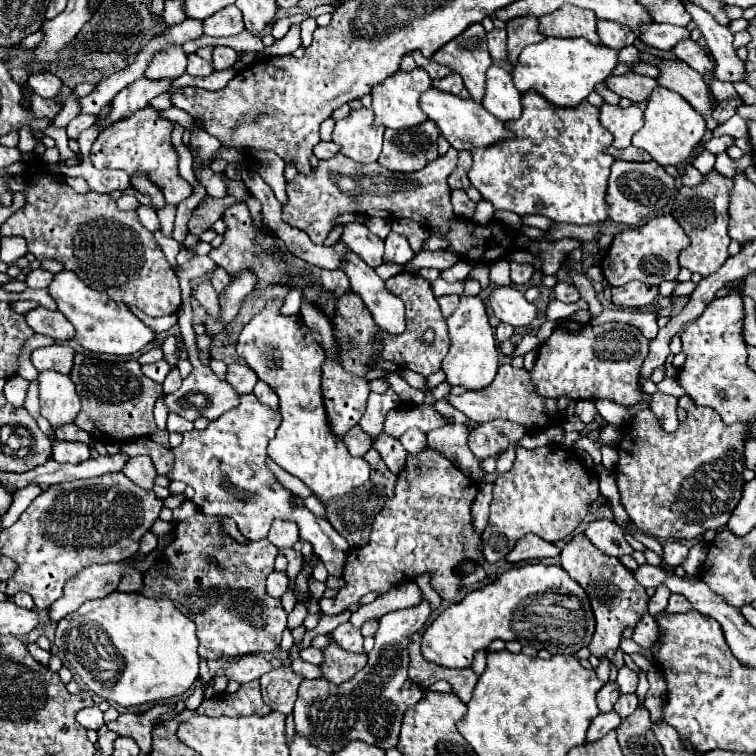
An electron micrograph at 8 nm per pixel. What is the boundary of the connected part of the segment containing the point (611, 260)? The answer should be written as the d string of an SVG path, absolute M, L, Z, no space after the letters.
M656 216L638 228L628 228L616 234L600 266L610 286L622 286L630 280L650 282L652 286L658 286L664 280L676 280L680 272L678 254L686 246L688 246L688 238L680 228L680 224L672 216Z

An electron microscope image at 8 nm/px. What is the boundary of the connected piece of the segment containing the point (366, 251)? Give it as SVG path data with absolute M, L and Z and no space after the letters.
M362 222L344 224L340 240L346 242L350 246L350 250L356 252L370 268L376 268L384 262L382 260L384 242L376 234L372 234L366 224L362 224Z

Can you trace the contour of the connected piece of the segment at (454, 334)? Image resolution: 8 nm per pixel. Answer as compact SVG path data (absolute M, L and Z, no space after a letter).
M460 296L460 304L454 314L448 318L450 322L450 350L442 362L442 370L446 372L446 382L452 386L466 386L468 390L482 390L482 386L494 380L498 370L498 348L492 326L488 324L486 306L480 296Z

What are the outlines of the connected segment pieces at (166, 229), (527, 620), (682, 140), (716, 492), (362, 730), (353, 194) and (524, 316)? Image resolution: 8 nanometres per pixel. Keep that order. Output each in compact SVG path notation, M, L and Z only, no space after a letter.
M146 106L138 112L134 112L128 118L122 118L118 122L112 122L108 128L104 128L98 138L92 144L90 150L90 160L94 164L94 168L110 168L110 170L126 170L128 176L142 172L150 178L152 184L156 184L166 201L166 206L157 211L160 224L162 224L162 234L172 236L172 228L174 228L174 216L176 216L176 206L186 200L192 194L192 186L182 180L182 176L178 174L178 152L172 144L172 128L174 122L166 120L160 116L160 112L154 106Z
M524 564L520 568L502 572L492 584L468 592L460 602L454 602L446 610L442 610L422 634L422 656L442 666L466 668L472 664L474 652L486 648L496 638L518 640L522 646L532 646L536 650L544 648L550 654L576 654L580 648L590 644L592 636L594 614L584 588L576 580L572 580L560 566Z
M656 86L644 108L644 126L632 136L632 144L646 150L660 166L676 166L690 160L692 150L706 132L706 120L676 92Z
M688 396L680 398L680 404L682 404L682 408L686 410L686 418L680 420L676 432L666 434L666 432L662 430L660 422L654 418L654 414L646 408L646 410L642 410L642 412L636 412L636 414L634 414L634 420L622 428L622 438L620 438L618 444L616 444L616 450L618 450L618 454L620 454L620 460L618 460L618 466L616 466L614 474L616 474L618 488L620 488L622 504L624 504L626 512L628 512L630 520L634 522L634 526L636 526L640 532L652 534L652 536L664 538L664 540L666 540L666 538L692 540L692 538L702 536L706 530L722 530L722 528L726 526L726 522L728 522L728 518L730 518L730 514L732 514L732 510L738 506L738 502L740 502L740 498L742 498L742 488L744 488L744 482L746 482L744 476L742 476L742 472L744 472L744 442L746 442L744 436L748 434L746 422L744 422L744 424L730 424L730 426L726 426L724 422L720 422L720 416L718 416L712 408L696 406L694 400L690 400Z
M422 596L422 602L410 608L388 612L378 620L376 644L368 654L368 664L344 684L332 684L326 678L304 680L298 688L298 700L294 706L294 722L298 734L306 734L314 746L334 754L350 740L362 740L382 750L396 748L402 716L424 694L408 678L408 642L414 632L420 632L432 616L430 602Z
M450 148L444 156L428 162L418 172L390 172L378 162L358 164L344 154L320 160L312 174L298 174L286 184L288 202L282 206L282 220L290 226L306 230L314 244L322 244L326 234L334 228L332 220L344 212L354 212L362 216L380 216L388 222L398 218L410 218L426 226L432 234L446 234L450 230L450 220L454 220L450 204L450 186L446 182L448 174L456 166L456 150Z
M494 286L490 304L494 316L500 322L506 322L514 328L530 326L538 316L538 308L532 302L528 302L520 290L510 286Z

